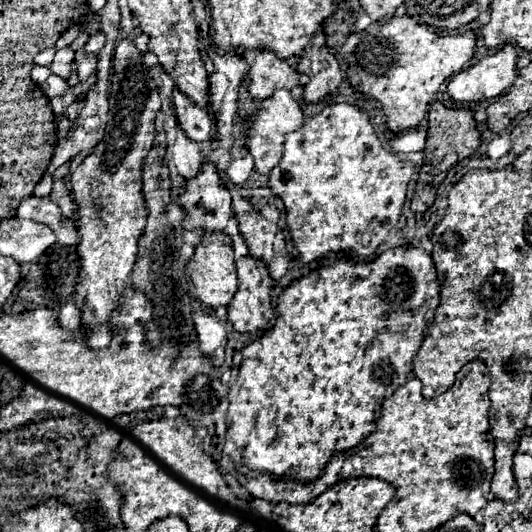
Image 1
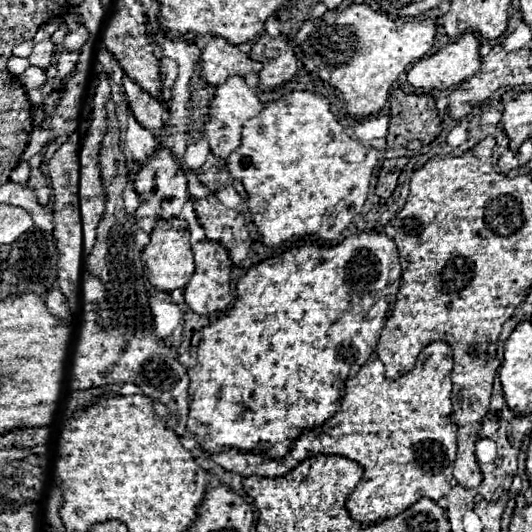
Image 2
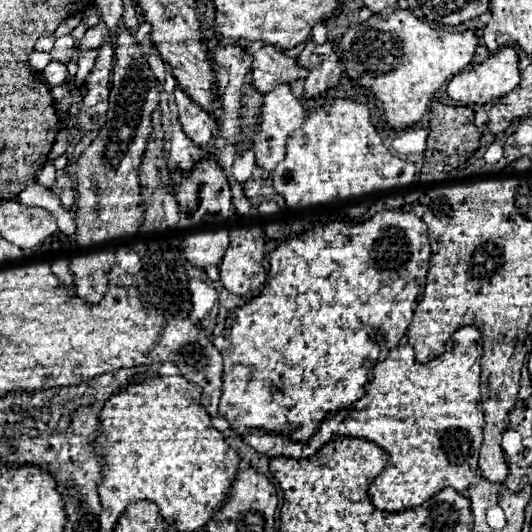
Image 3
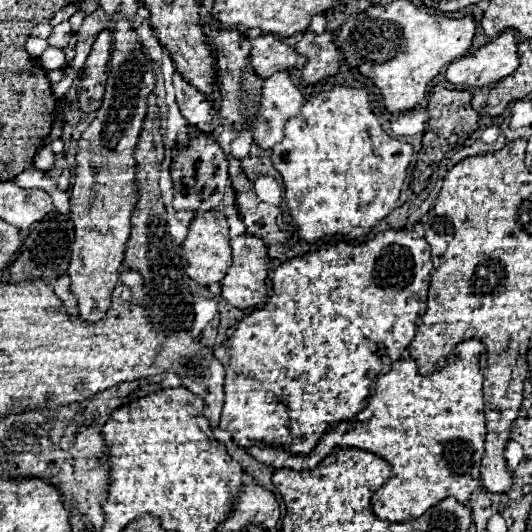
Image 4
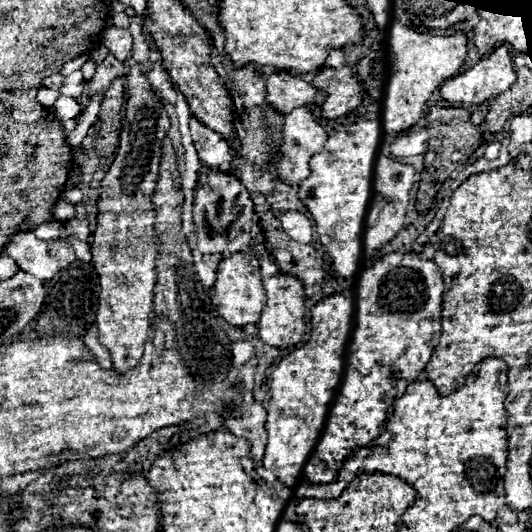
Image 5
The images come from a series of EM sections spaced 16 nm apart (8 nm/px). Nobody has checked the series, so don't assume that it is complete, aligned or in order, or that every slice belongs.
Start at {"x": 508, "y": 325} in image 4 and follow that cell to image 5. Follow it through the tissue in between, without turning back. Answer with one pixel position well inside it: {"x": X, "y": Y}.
{"x": 517, "y": 261}

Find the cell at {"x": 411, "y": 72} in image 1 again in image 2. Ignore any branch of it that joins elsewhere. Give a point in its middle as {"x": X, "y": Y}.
{"x": 361, "y": 52}

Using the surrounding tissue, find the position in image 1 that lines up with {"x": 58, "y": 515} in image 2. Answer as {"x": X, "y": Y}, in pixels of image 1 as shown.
{"x": 119, "y": 516}

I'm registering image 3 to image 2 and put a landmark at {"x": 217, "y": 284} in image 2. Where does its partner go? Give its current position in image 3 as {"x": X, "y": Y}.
{"x": 251, "y": 261}

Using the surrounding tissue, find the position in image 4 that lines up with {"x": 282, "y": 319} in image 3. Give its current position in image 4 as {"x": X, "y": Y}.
{"x": 284, "y": 332}

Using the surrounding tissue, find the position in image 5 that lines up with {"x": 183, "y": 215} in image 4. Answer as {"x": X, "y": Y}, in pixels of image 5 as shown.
{"x": 211, "y": 257}

